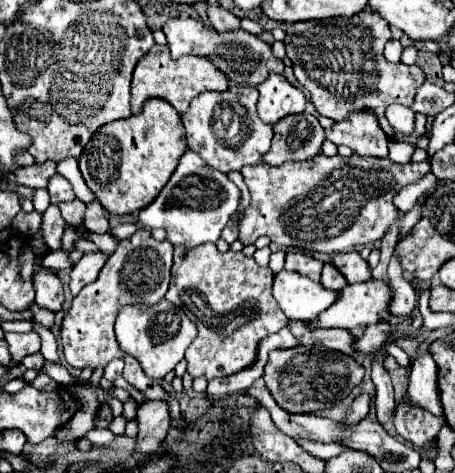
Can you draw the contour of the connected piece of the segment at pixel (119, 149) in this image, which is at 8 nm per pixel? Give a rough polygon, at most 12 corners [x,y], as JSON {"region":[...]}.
{"region":[[167,101],[99,129],[79,157],[107,213],[157,197],[185,151]]}

